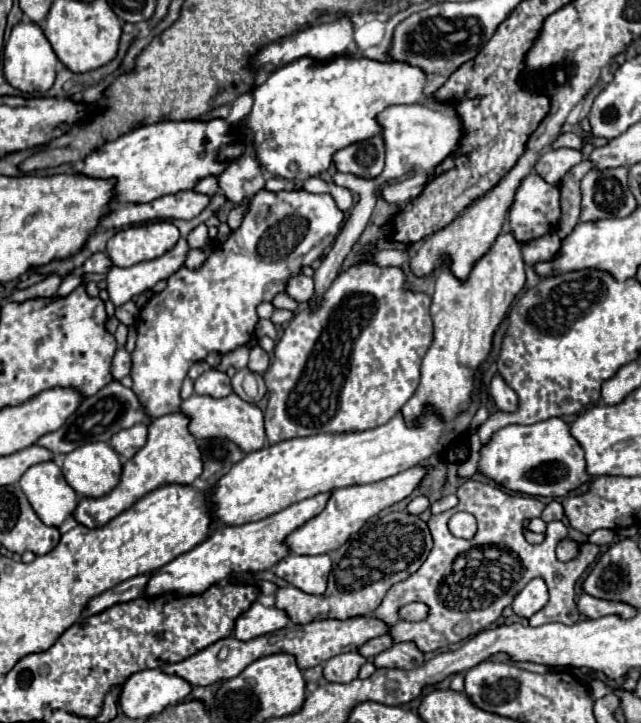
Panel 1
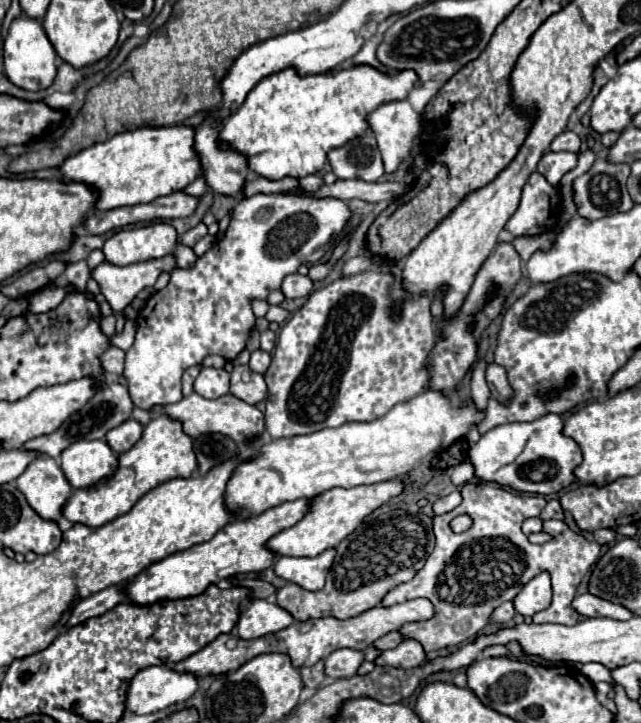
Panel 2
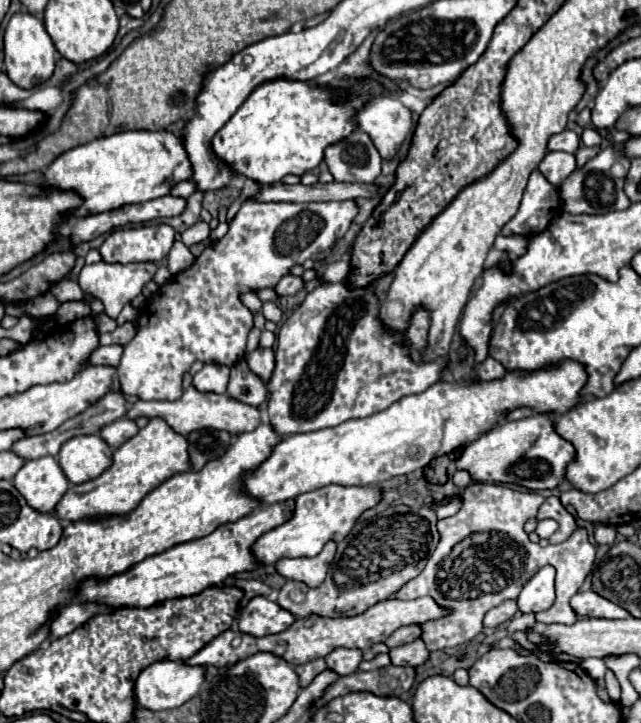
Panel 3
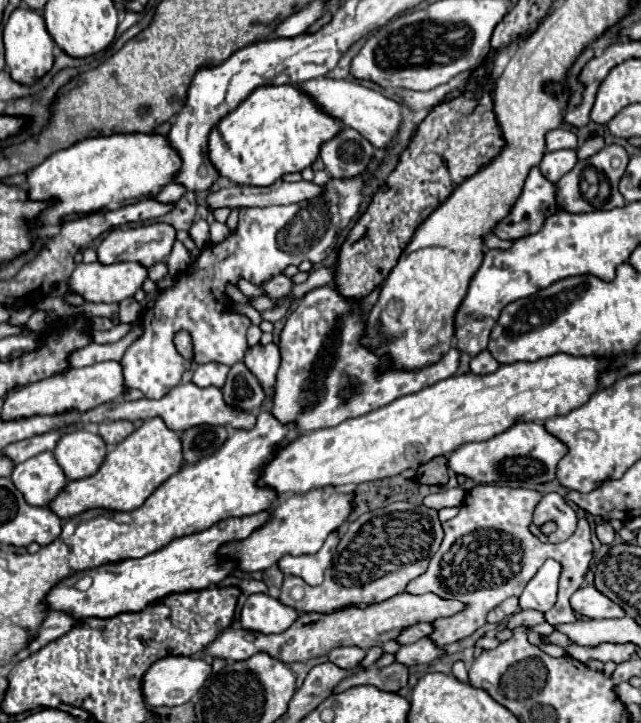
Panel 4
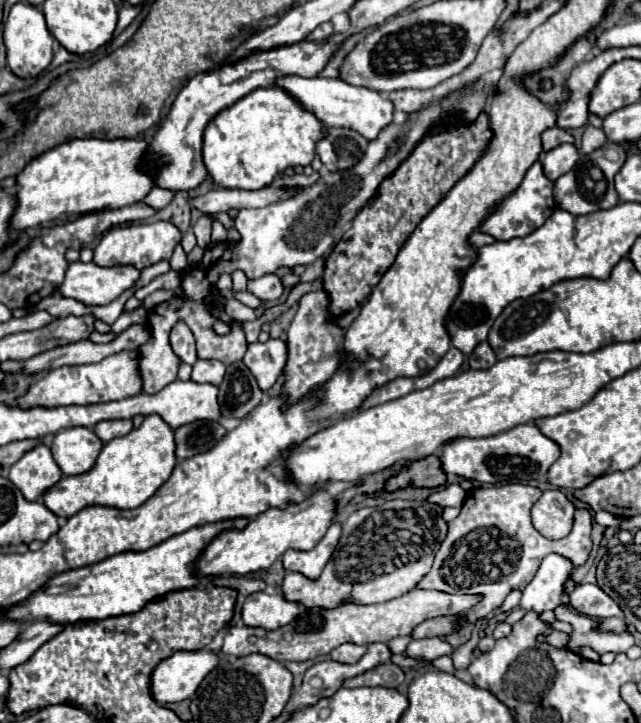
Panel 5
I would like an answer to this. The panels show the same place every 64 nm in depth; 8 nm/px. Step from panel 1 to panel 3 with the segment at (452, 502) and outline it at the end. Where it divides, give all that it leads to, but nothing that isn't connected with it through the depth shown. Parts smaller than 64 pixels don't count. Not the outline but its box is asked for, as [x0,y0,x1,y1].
[436,496,462,520]

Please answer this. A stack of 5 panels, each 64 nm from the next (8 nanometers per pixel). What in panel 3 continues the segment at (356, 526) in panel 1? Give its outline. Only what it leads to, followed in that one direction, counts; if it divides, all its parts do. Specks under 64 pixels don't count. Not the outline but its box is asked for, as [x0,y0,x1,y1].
[252,484,380,566]

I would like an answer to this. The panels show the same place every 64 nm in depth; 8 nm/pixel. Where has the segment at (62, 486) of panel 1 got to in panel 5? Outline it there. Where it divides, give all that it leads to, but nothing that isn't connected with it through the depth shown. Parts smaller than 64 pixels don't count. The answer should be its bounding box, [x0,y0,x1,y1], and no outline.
[8,444,62,500]

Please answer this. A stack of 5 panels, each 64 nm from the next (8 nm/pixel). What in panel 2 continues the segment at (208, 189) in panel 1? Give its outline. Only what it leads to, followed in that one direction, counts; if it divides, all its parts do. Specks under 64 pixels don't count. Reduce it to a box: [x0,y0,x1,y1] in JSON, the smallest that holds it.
[182,176,208,196]

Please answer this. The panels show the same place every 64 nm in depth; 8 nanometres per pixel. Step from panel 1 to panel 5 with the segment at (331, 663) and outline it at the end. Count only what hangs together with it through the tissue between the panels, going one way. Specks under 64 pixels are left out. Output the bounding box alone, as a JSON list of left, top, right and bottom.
[330,642,366,664]

